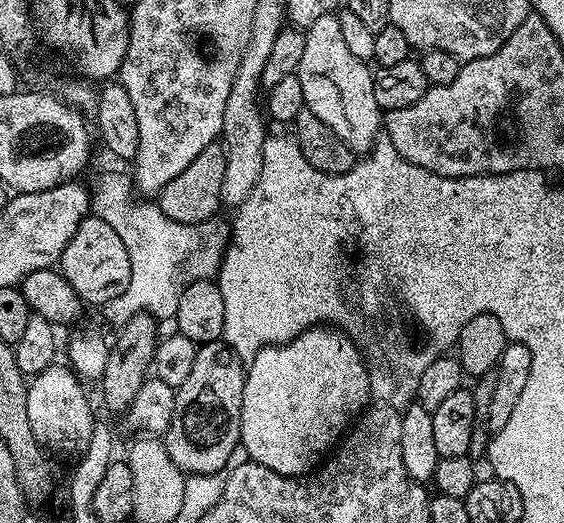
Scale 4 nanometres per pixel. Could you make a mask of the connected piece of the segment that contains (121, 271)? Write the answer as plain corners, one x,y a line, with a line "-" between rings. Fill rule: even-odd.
88,214
81,225
77,226
72,239
65,245
57,267
87,305
102,305
113,301
113,297
121,297
129,285
129,252
121,237
117,237
117,232
93,214

